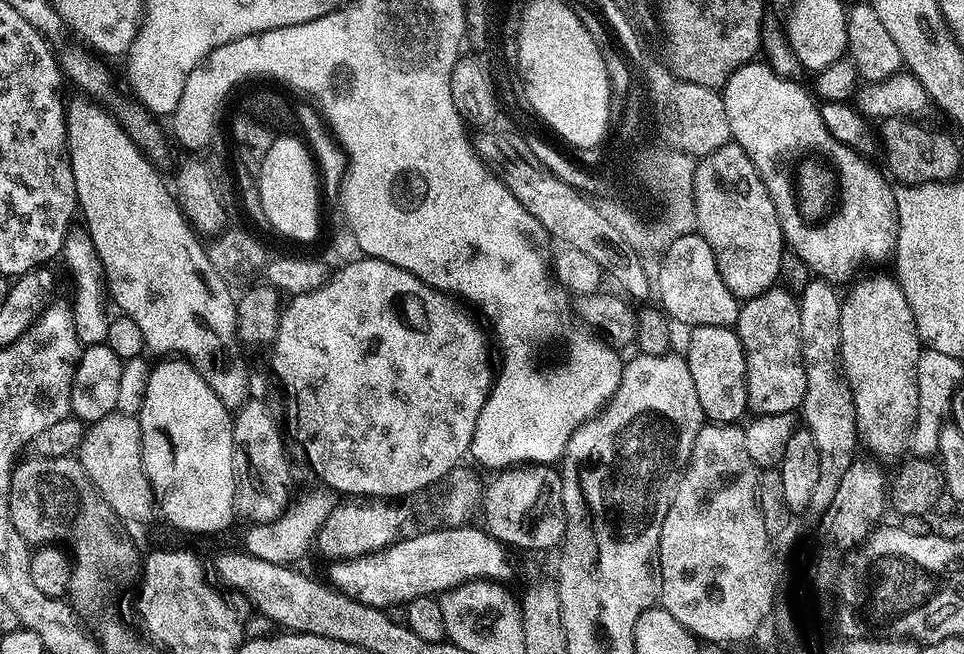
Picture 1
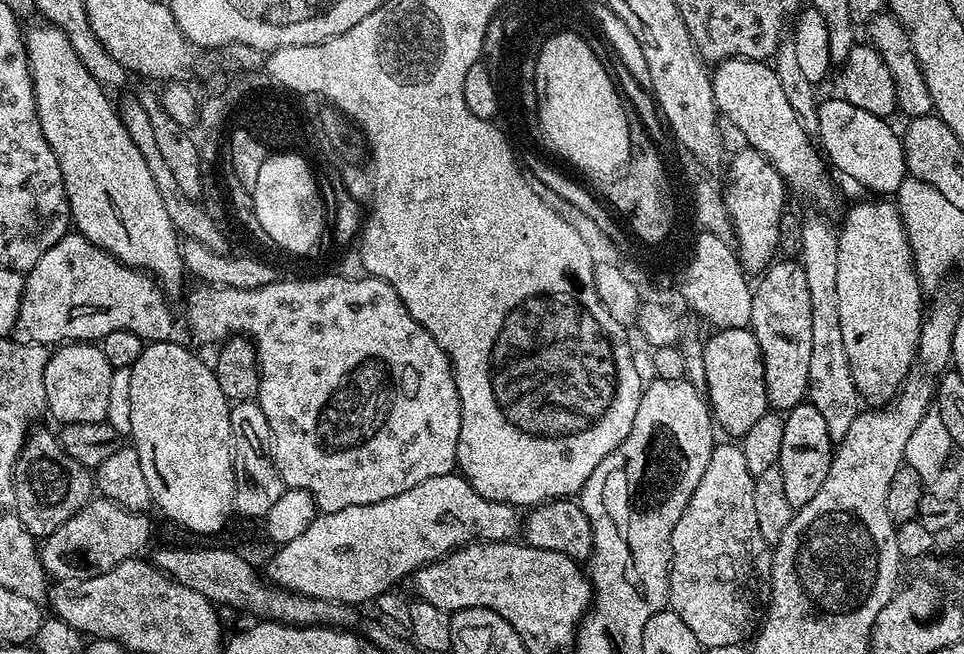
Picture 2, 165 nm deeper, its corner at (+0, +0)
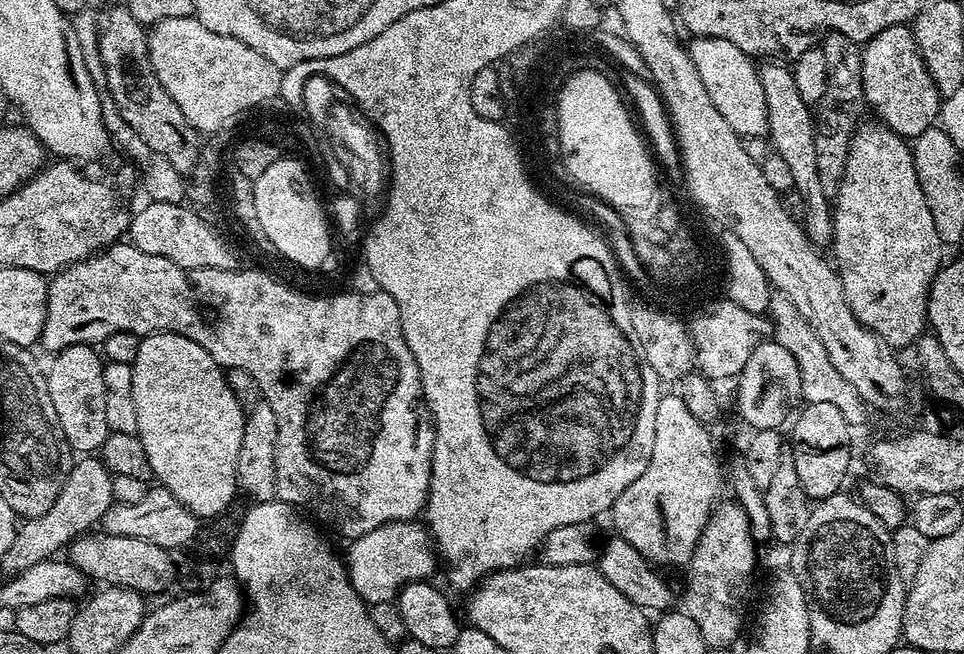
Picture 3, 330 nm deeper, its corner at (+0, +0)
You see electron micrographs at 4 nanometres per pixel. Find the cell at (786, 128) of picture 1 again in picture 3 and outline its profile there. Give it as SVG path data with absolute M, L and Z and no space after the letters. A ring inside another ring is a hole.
M695 37L687 45L690 58L698 70L698 78L702 86L706 86L706 94L710 94L710 102L730 122L735 132L744 136L764 136L768 130L768 111L766 110L766 94L762 94L762 82L753 57L747 56L734 42L726 42L726 38Z

